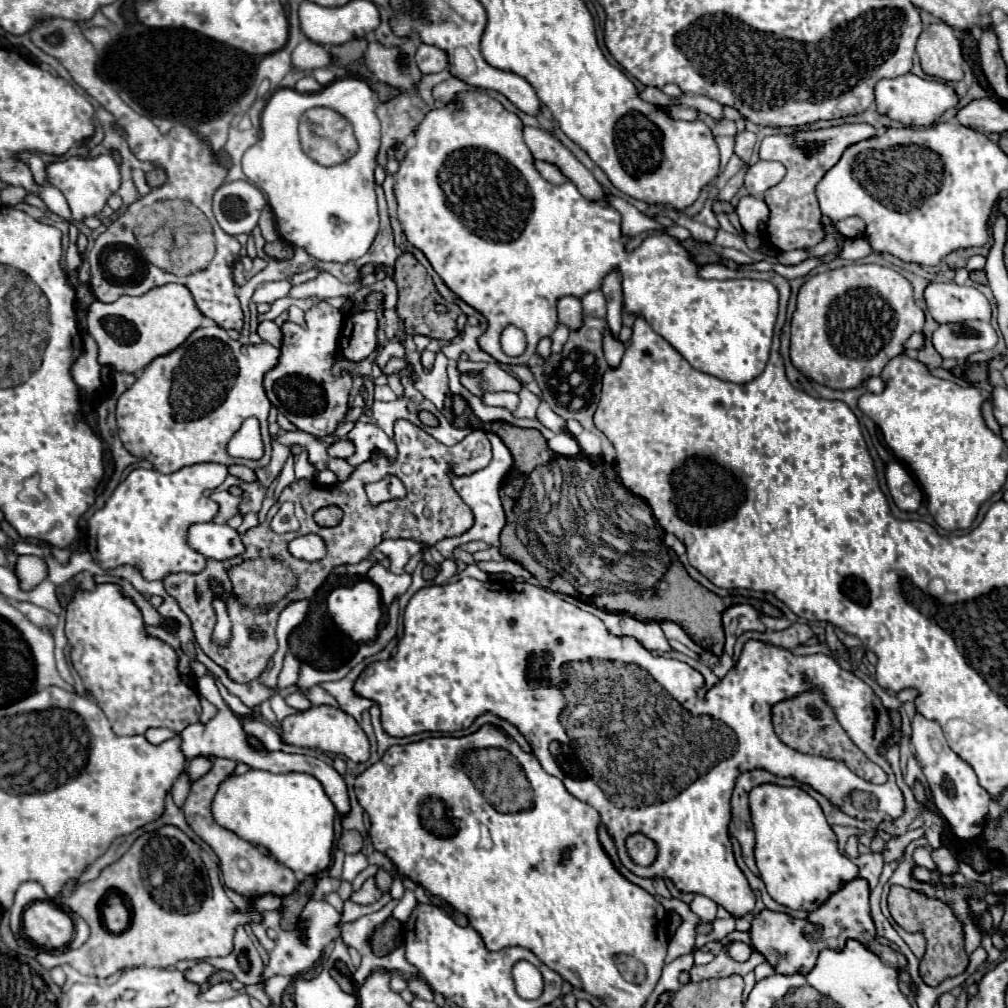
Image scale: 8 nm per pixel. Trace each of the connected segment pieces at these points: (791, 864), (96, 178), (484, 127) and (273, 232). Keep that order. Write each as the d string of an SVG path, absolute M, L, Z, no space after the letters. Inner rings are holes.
M759 785L749 793L755 825L755 861L767 893L781 905L797 911L815 911L847 881L859 875L859 867L837 849L837 837L821 811L821 805L799 787Z
M73 155L67 159L59 159L53 163L45 165L45 173L47 173L47 181L49 185L57 187L73 213L73 221L79 223L85 217L95 217L103 211L103 207L107 205L107 199L117 193L119 185L121 185L121 175L119 175L119 167L117 163L107 157L107 155L97 155L97 157L81 157L81 155Z
M483 91L459 93L459 99L461 109L457 109L455 103L447 103L441 111L441 133L435 131L435 135L441 137L419 137L417 145L407 151L399 171L393 175L393 191L399 205L397 217L407 241L427 255L439 277L465 303L489 319L489 327L481 335L479 345L493 355L495 361L501 365L527 363L535 355L539 339L551 335L557 327L557 299L563 295L583 297L599 289L603 277L617 267L623 275L625 309L643 315L653 331L669 341L691 367L731 383L749 383L761 375L769 359L773 323L777 321L779 309L779 293L773 283L755 279L701 279L689 253L669 235L647 237L639 249L627 253L619 241L621 215L613 207L587 201L571 181L551 185L537 173L533 155L523 143L523 123L517 115L509 113L497 99ZM507 325L519 327L527 337L527 349L519 357L509 357L501 349L499 339Z
M265 205L263 211L261 211L259 227L261 227L261 233L263 233L263 237L265 237L267 241L275 241L275 239L279 239L279 233L277 233L277 229L275 229L275 221L273 221L273 211L271 211L269 205Z

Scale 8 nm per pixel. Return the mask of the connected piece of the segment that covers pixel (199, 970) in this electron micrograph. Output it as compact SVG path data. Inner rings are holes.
M201 961L201 963L197 963L195 967L191 967L191 969L185 971L187 979L193 981L193 983L199 983L199 985L203 985L213 973L215 973L215 967L209 965L209 963L205 963L205 961Z

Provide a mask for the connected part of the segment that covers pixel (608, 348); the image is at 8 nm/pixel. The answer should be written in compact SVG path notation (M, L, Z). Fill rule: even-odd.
M605 327L605 337L603 337L603 351L605 351L605 359L611 367L617 367L621 357L623 357L623 351L625 351L625 345L611 333L609 327Z

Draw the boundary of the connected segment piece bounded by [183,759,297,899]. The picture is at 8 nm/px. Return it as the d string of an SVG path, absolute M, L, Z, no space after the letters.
M215 759L213 761L211 771L191 785L191 793L189 793L189 797L183 805L185 819L191 825L191 829L207 845L211 845L211 849L217 853L219 867L221 867L221 873L223 873L223 881L229 889L233 889L235 893L239 893L247 899L251 899L253 895L263 895L263 893L275 893L275 895L281 895L281 897L289 895L297 887L295 873L289 871L285 865L277 863L273 857L263 855L253 843L241 839L239 835L233 835L233 831L225 831L225 827L217 825L217 821L211 815L213 797L215 797L219 785L233 775L235 767L237 767L237 763L233 763L233 759Z

